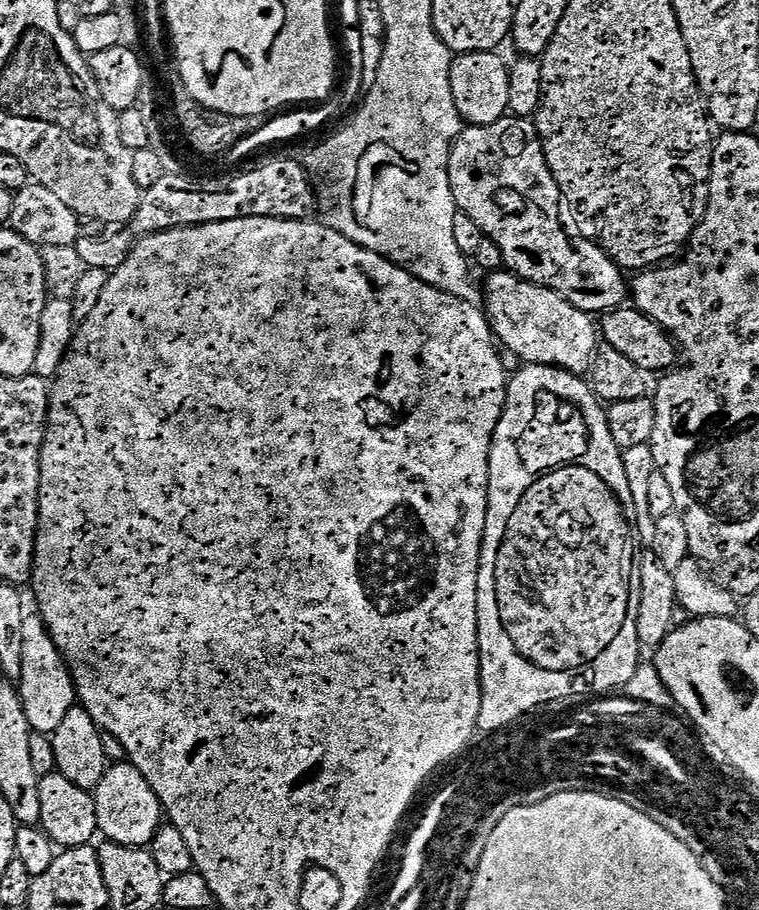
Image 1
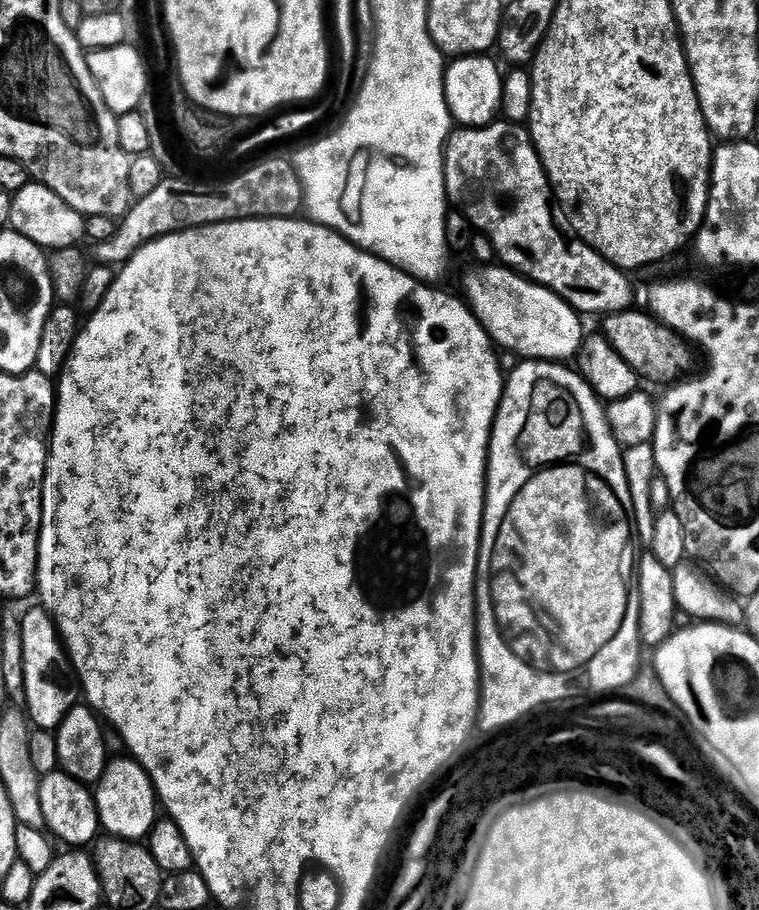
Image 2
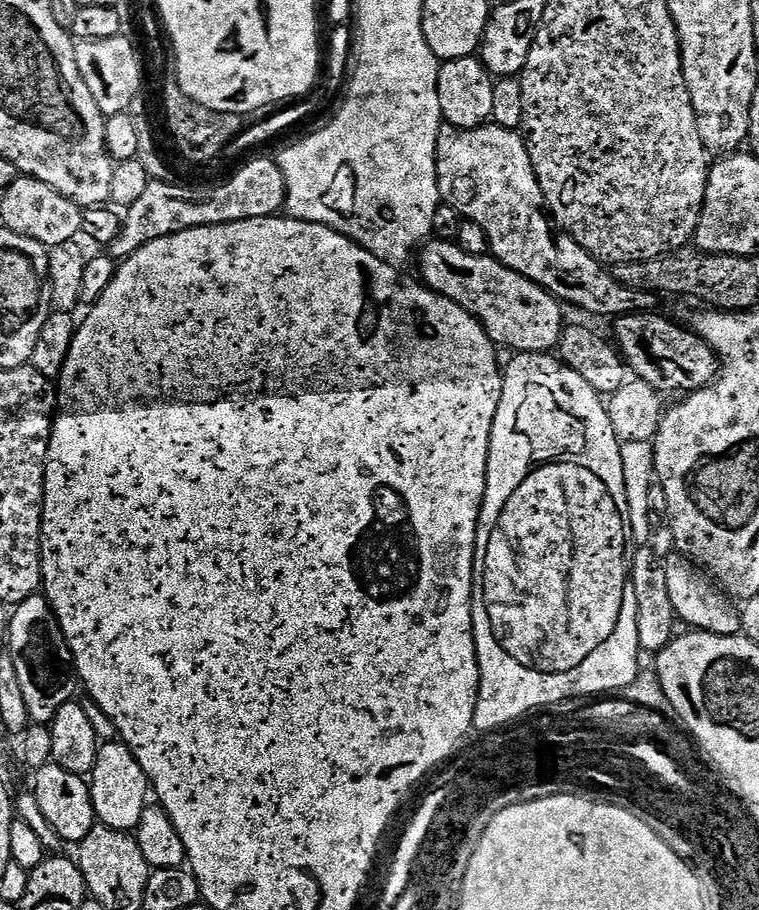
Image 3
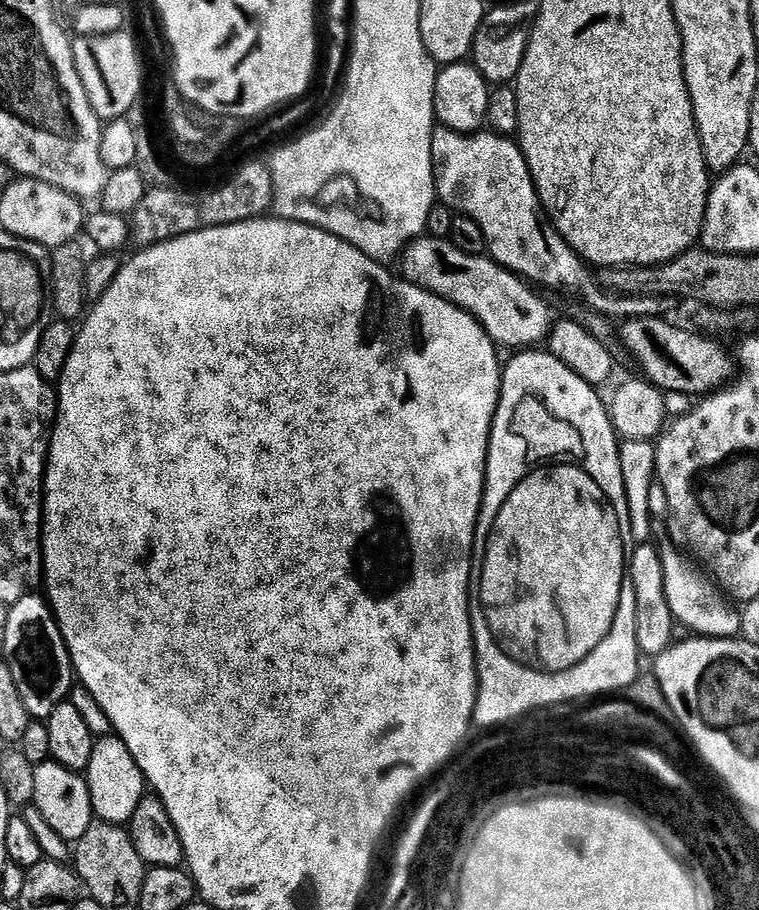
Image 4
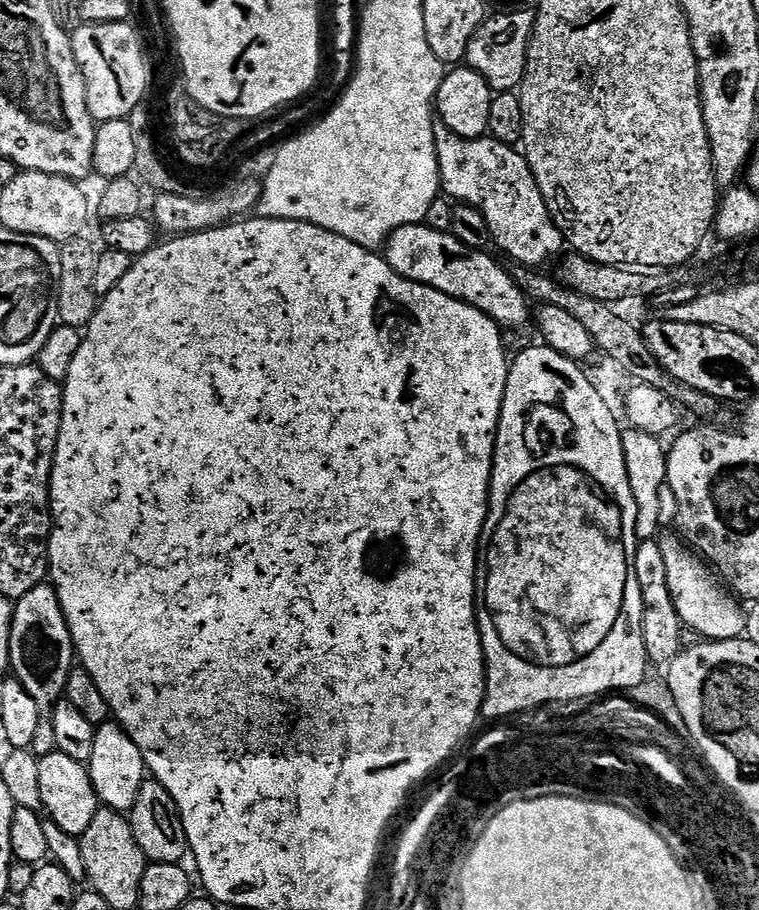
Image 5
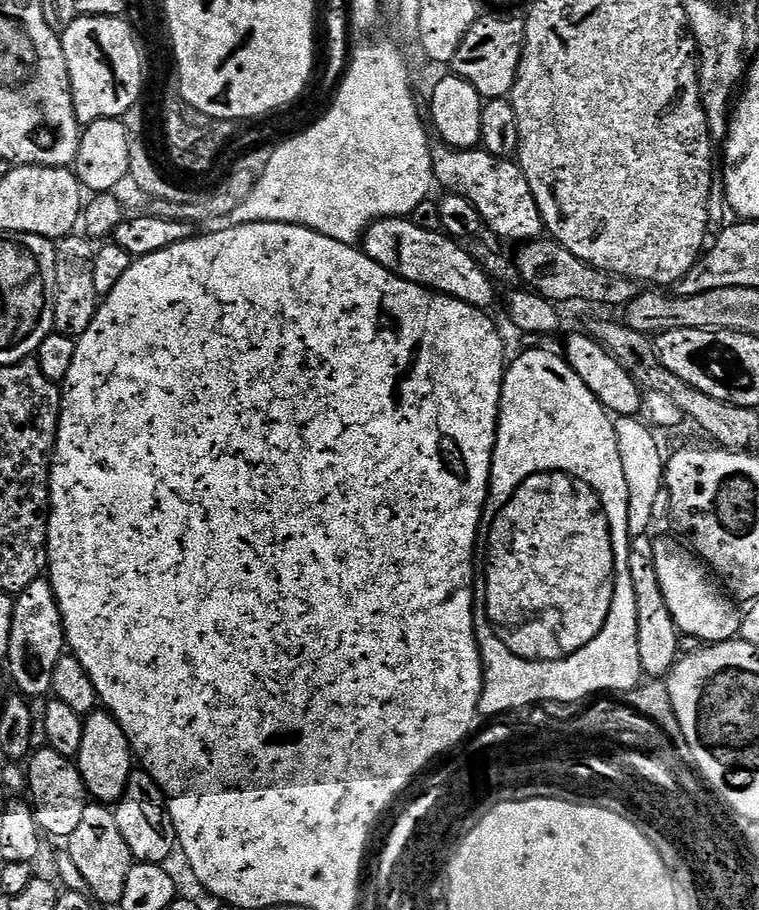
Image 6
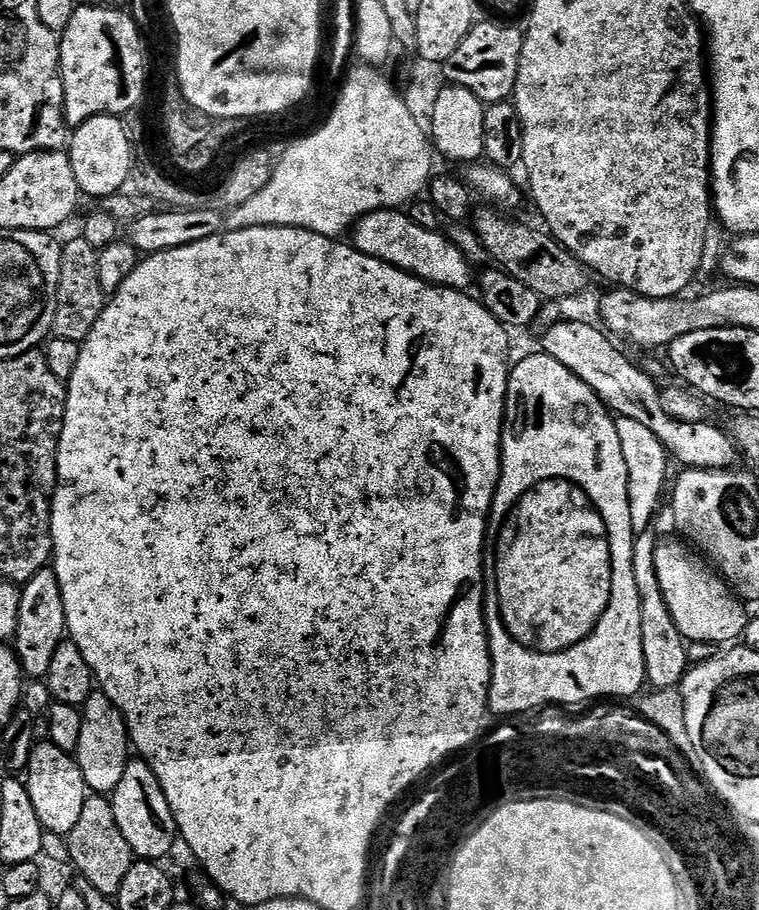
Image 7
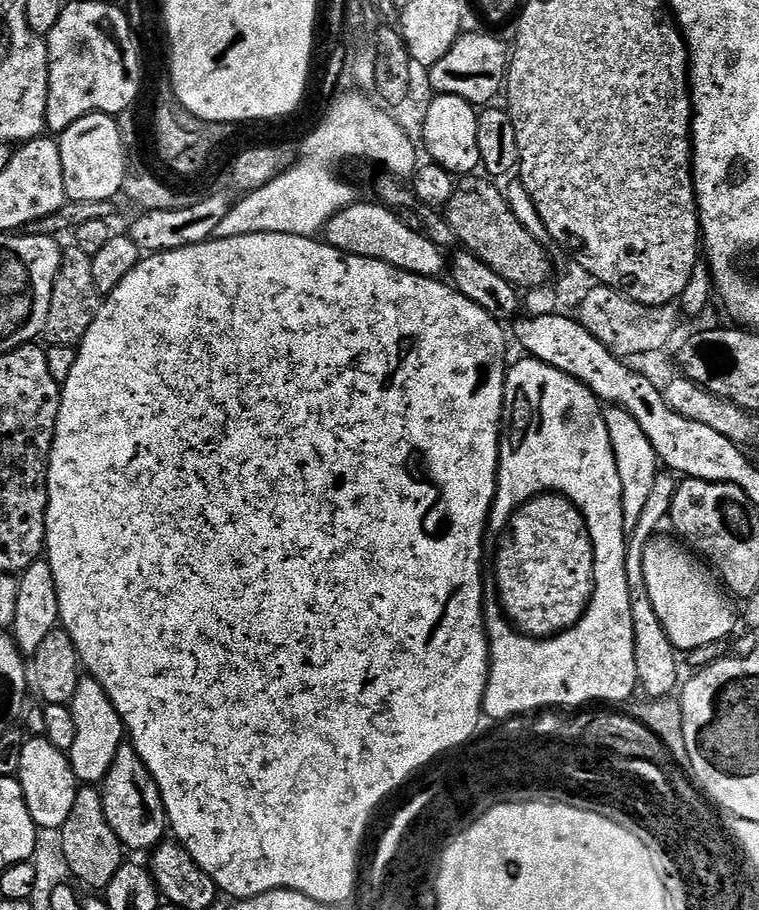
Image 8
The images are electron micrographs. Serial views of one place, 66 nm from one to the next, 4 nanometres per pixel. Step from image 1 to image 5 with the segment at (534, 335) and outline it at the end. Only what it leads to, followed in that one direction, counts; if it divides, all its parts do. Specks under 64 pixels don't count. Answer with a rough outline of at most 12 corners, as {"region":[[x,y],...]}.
{"region":[[407,224],[390,263],[408,280],[522,327],[511,275],[448,230]]}

